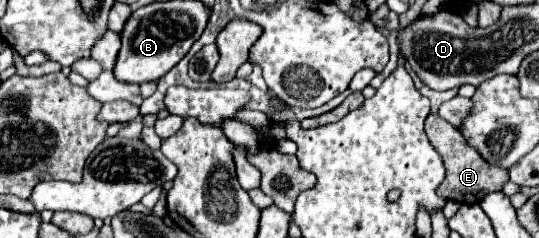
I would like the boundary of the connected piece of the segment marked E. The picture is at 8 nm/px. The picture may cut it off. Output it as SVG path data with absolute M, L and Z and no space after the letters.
M429 114L427 116L427 120L425 120L425 132L427 132L429 140L433 142L433 146L437 148L437 152L441 154L441 158L445 162L445 168L447 168L447 178L437 188L437 196L445 196L447 200L453 200L453 198L455 200L465 200L461 204L469 204L471 200L481 200L487 192L501 190L501 186L509 180L507 170L503 170L499 166L487 164L479 156L479 152L465 142L465 138L461 136L461 132L455 126L451 126L447 120L439 118L437 114Z

